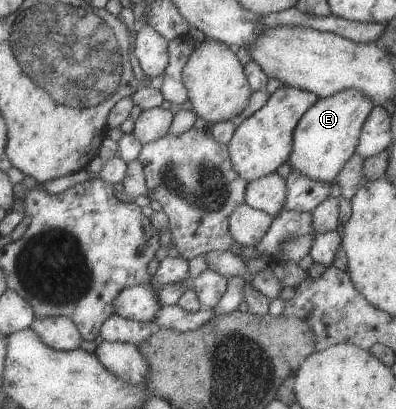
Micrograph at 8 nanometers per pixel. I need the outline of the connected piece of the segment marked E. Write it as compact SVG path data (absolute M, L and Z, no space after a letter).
M343 89L339 90L339 92L334 92L331 96L318 98L302 114L301 120L294 129L292 152L288 158L291 170L295 169L297 172L321 182L333 182L335 175L341 170L343 164L355 153L361 127L373 107L374 102L366 94L360 93L360 90L357 89Z

